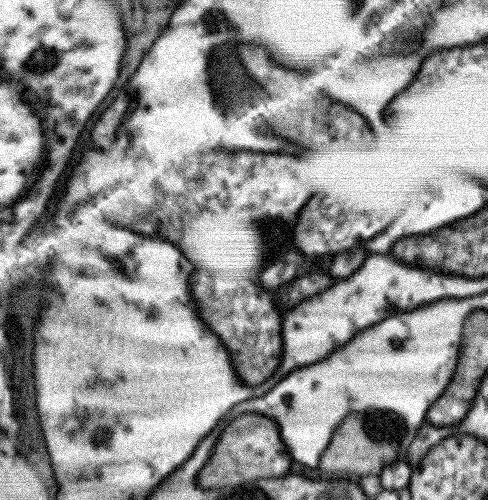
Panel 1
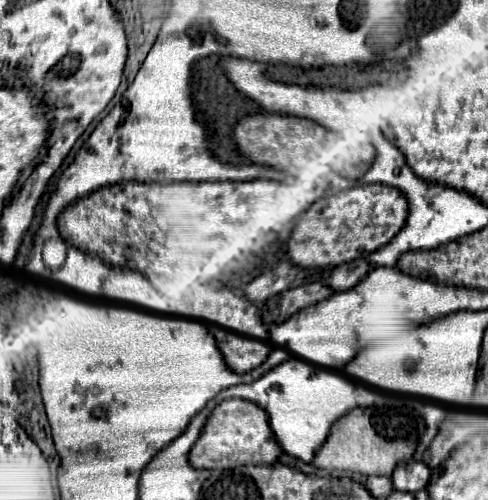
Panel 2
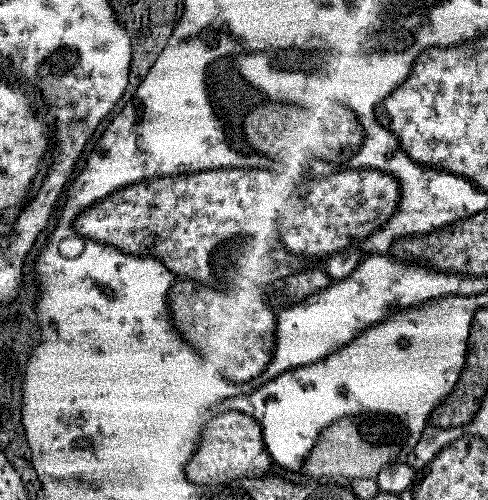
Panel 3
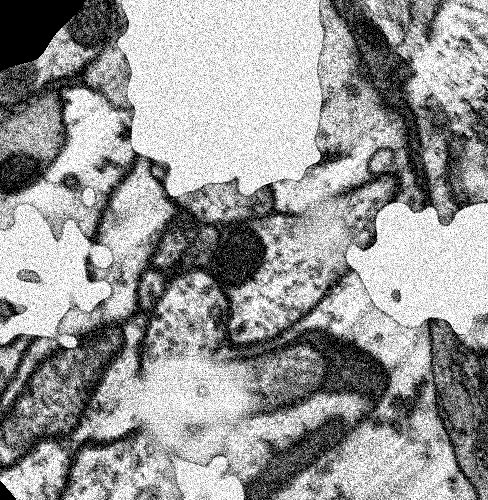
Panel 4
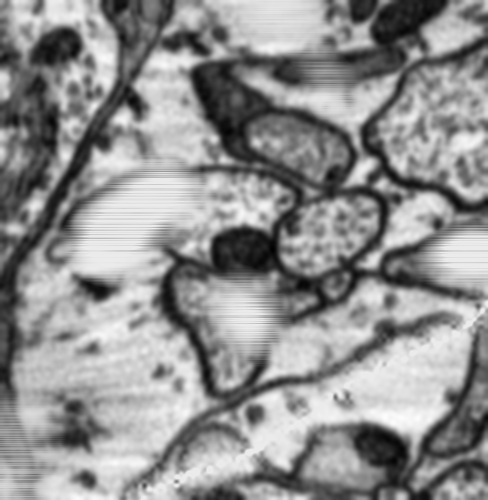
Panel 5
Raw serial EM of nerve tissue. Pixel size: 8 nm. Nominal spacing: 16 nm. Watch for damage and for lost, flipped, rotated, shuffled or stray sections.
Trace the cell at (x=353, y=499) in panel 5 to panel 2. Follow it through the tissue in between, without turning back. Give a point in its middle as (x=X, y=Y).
(x=380, y=487)

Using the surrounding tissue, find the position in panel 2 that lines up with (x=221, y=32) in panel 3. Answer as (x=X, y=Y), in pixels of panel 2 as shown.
(x=205, y=29)

